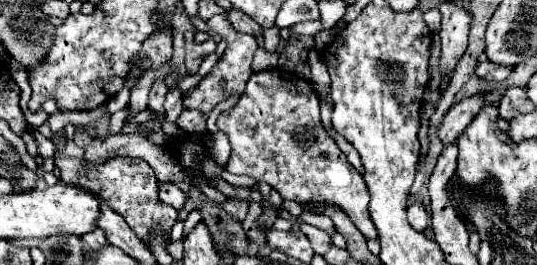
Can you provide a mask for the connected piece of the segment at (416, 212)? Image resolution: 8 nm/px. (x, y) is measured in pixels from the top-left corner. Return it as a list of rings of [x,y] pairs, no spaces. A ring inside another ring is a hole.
[[[411,203],[407,207],[407,219],[409,219],[409,225],[415,229],[415,231],[425,231],[427,223],[429,223],[429,213],[425,209],[423,203]]]

